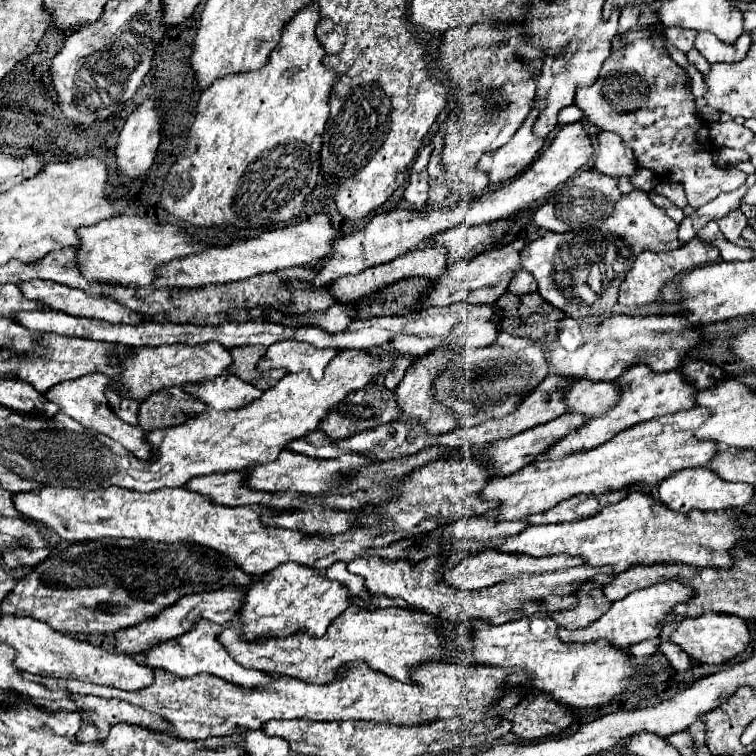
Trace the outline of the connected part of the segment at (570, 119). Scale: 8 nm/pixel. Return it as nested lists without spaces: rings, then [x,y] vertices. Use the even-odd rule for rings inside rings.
[[[570,105],[560,111],[558,123],[565,125],[580,121],[583,118],[584,118],[583,112],[575,105]]]

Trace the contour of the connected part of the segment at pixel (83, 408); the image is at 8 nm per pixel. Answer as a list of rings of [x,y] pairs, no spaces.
[[[92,373],[92,375],[82,375],[80,379],[74,379],[74,381],[64,381],[64,383],[58,383],[56,387],[50,387],[44,397],[52,403],[56,403],[60,407],[62,413],[66,413],[68,417],[76,419],[80,425],[88,427],[88,429],[94,429],[98,433],[104,433],[108,437],[112,437],[114,441],[122,443],[128,451],[132,451],[136,457],[140,459],[148,459],[152,457],[152,451],[150,451],[150,445],[144,441],[144,431],[140,427],[132,427],[128,423],[124,423],[122,419],[116,417],[116,413],[110,409],[106,397],[104,397],[104,391],[106,391],[106,383],[108,383],[108,375],[100,375],[100,373]]]

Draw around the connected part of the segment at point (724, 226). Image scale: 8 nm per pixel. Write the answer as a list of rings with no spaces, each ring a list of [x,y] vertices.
[[[739,208],[732,210],[725,217],[716,219],[716,223],[718,223],[722,235],[724,235],[728,241],[732,241],[732,243],[736,243],[736,245],[744,245],[744,243],[746,243],[740,235],[742,235],[742,231],[744,231],[744,227],[747,227],[748,223],[746,216]]]

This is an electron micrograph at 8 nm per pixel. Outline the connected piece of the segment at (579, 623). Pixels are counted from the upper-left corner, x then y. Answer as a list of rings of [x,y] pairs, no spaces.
[[[582,587],[582,591],[576,591],[576,607],[570,607],[568,611],[554,611],[550,617],[564,629],[582,629],[610,607],[610,603],[594,603],[598,597],[600,587]]]

